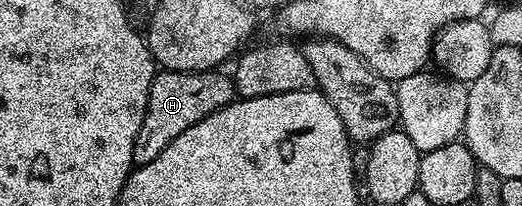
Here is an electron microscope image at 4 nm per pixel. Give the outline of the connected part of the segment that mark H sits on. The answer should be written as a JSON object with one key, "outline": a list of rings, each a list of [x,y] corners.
{"outline":[[[196,71],[193,73],[156,72],[153,83],[149,87],[149,99],[145,107],[145,115],[141,119],[141,131],[137,131],[137,139],[133,143],[133,162],[136,166],[153,163],[181,131],[193,127],[201,119],[205,119],[213,111],[223,108],[236,100],[235,82],[230,76],[222,77],[219,71]]]}

